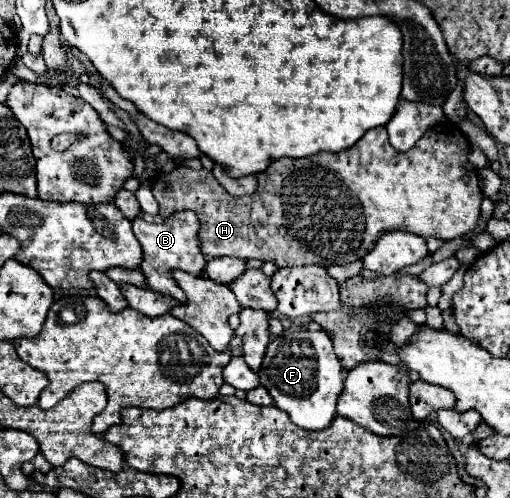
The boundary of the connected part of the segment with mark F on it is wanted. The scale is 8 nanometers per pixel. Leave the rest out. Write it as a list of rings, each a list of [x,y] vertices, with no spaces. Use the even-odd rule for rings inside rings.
[[[290,331],[270,341],[258,377],[260,383],[268,387],[274,405],[286,411],[294,425],[308,431],[320,431],[336,417],[336,403],[344,391],[346,371],[334,355],[332,341],[324,331]]]

